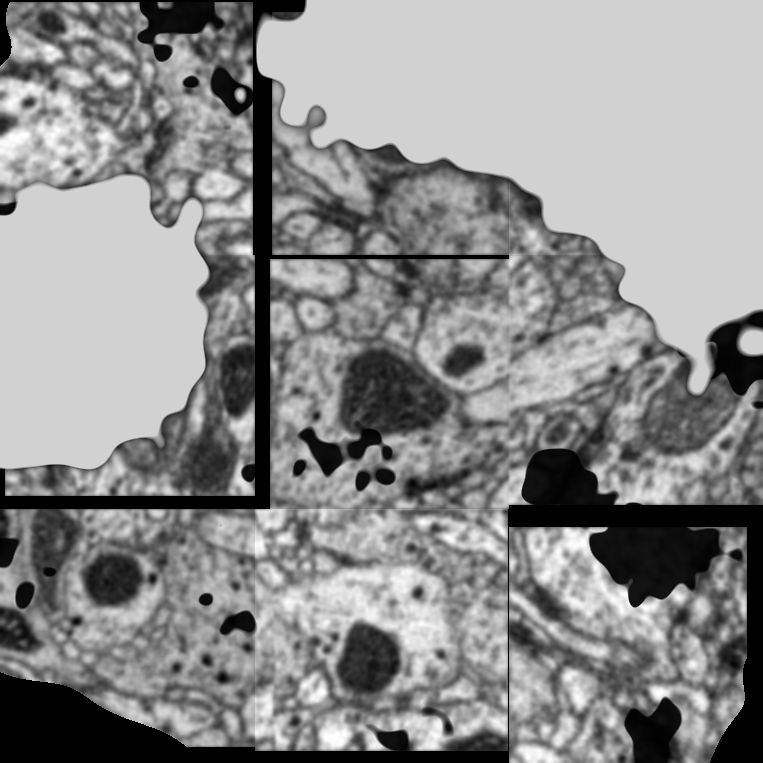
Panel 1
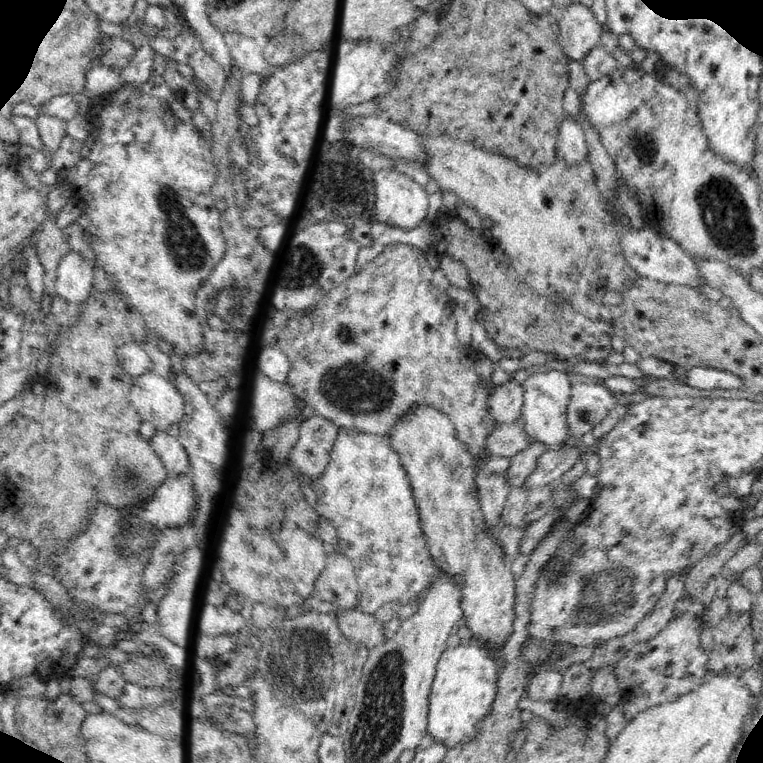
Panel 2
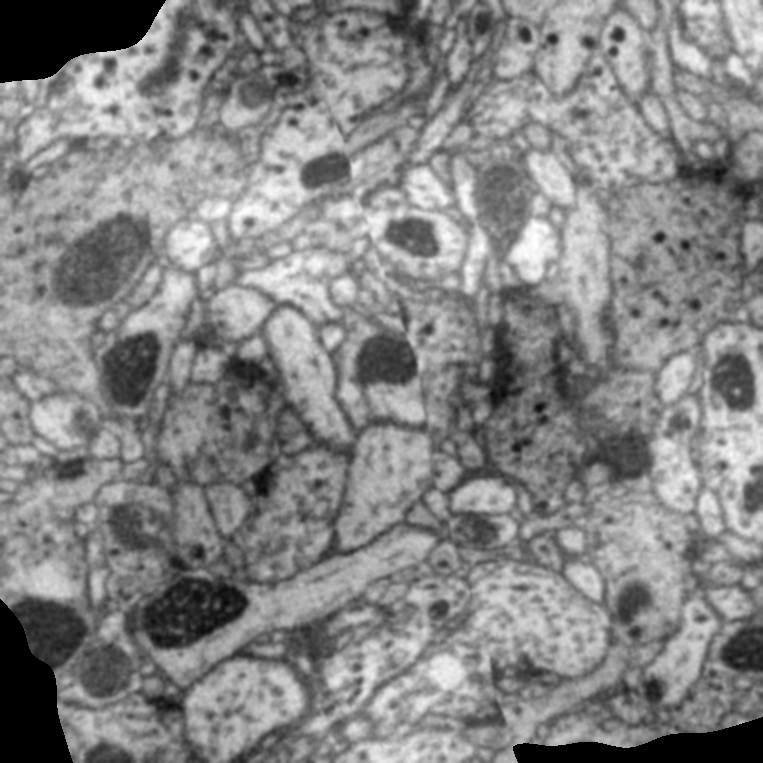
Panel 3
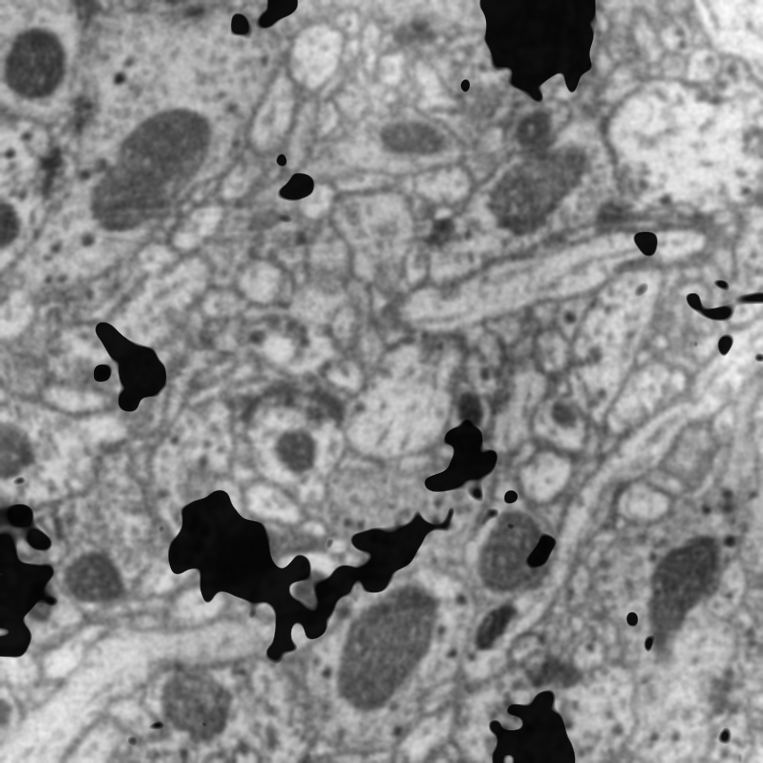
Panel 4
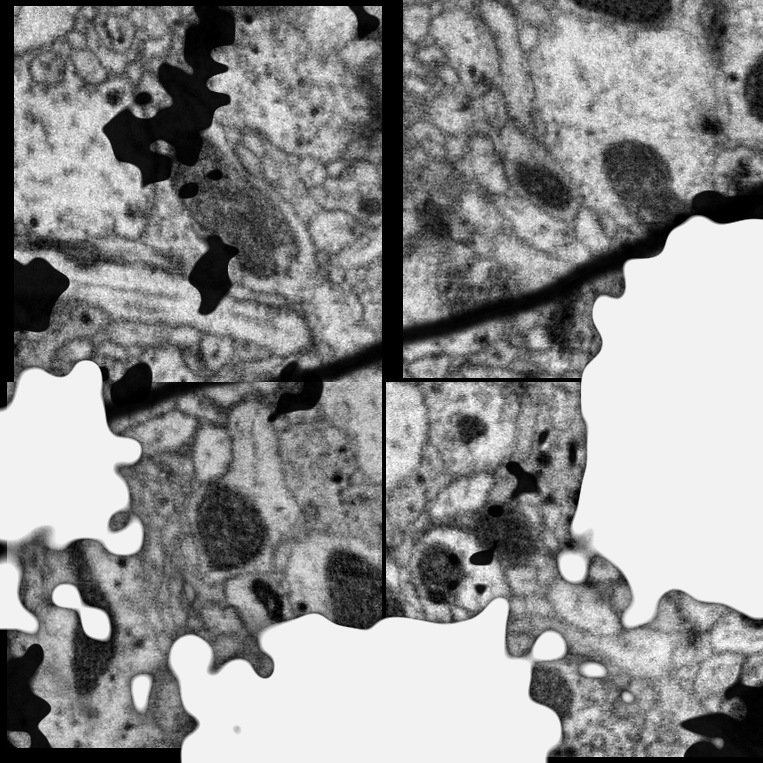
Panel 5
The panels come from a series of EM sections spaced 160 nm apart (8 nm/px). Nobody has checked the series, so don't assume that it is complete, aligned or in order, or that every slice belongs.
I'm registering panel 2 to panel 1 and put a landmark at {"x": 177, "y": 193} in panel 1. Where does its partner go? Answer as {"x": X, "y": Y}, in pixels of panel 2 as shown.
{"x": 123, "y": 348}

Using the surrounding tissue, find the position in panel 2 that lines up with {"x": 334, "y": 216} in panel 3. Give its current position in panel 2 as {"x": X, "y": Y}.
{"x": 241, "y": 296}

